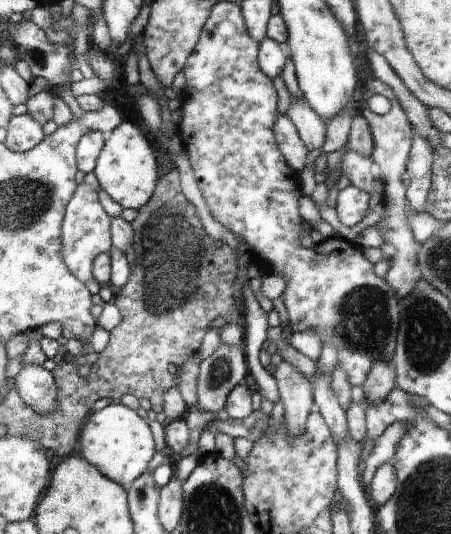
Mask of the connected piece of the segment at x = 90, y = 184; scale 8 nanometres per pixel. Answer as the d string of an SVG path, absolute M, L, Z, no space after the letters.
M93 171L84 174L81 182L77 185L75 196L68 204L68 212L64 214L64 222L61 225L60 238L63 240L64 262L82 283L95 281L92 266L95 264L97 256L107 253L113 247L111 217L99 201L99 189L100 183L96 174Z

